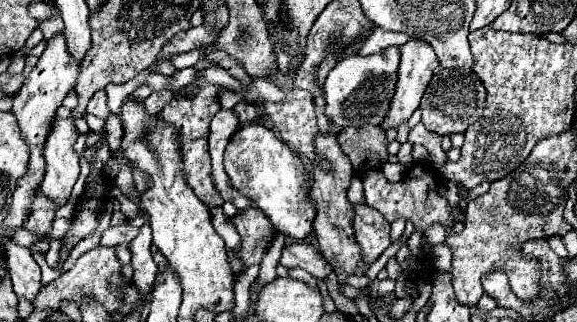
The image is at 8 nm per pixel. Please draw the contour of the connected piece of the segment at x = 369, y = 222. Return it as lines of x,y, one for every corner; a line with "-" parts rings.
355,205
355,239
363,251
367,263
377,261
383,251
391,245
389,223
369,205

